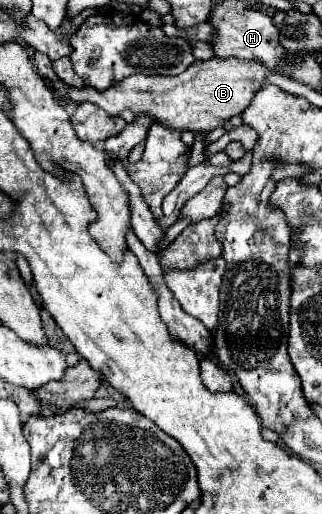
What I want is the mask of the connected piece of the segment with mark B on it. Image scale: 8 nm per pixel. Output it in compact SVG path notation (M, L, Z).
M34 53L34 63L36 69L40 71L42 77L50 79L54 83L54 89L60 93L62 103L66 103L66 97L70 97L74 103L84 103L90 101L98 107L102 107L108 115L120 115L124 107L132 109L134 113L150 113L156 121L160 121L166 127L172 129L188 129L192 133L196 131L212 131L218 127L224 127L232 117L240 115L256 91L262 89L264 81L268 75L278 73L284 75L276 69L264 67L260 61L244 61L236 57L228 59L218 59L212 57L208 61L196 61L192 63L184 73L176 77L164 77L164 75L132 75L122 79L118 85L108 87L106 91L92 91L90 87L82 89L72 89L64 87L64 83L58 81L52 69L52 61L46 55Z

